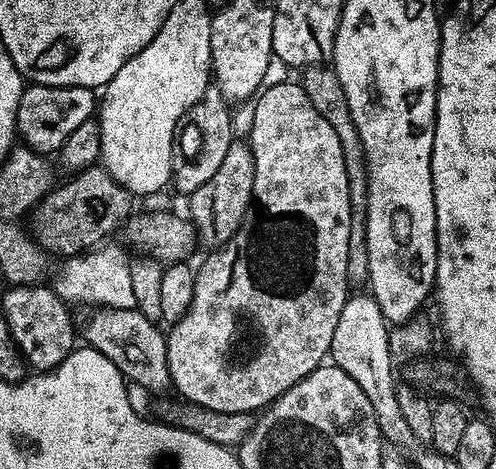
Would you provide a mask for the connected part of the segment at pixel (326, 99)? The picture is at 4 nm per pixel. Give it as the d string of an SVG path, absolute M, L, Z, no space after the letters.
M311 65L300 74L299 84L307 91L307 99L311 99L311 107L331 123L335 135L339 135L339 147L343 147L343 159L347 167L347 183L351 195L351 243L347 251L347 275L350 282L368 282L367 247L365 246L365 212L367 211L367 182L369 176L365 170L365 152L359 139L359 131L351 119L351 111L347 107L347 95L343 95L343 83L339 83L339 75L328 65Z

